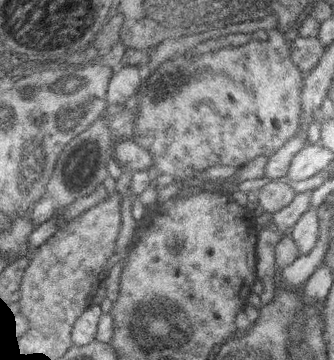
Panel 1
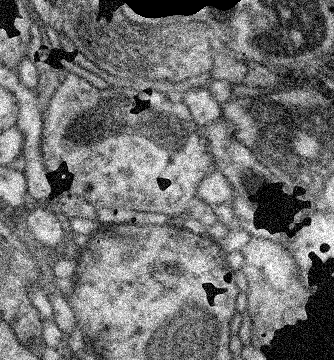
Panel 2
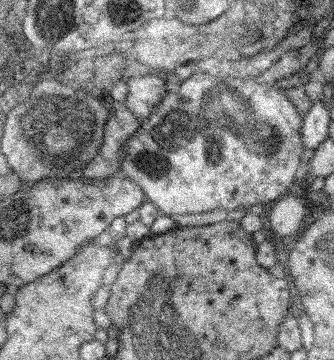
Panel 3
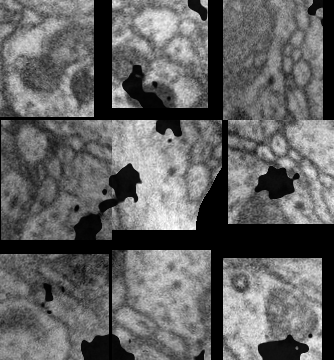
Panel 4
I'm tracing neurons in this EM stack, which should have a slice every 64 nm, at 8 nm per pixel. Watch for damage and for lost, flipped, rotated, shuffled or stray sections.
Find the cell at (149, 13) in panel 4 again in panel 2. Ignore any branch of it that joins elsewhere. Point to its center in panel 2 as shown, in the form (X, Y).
(204, 111)

